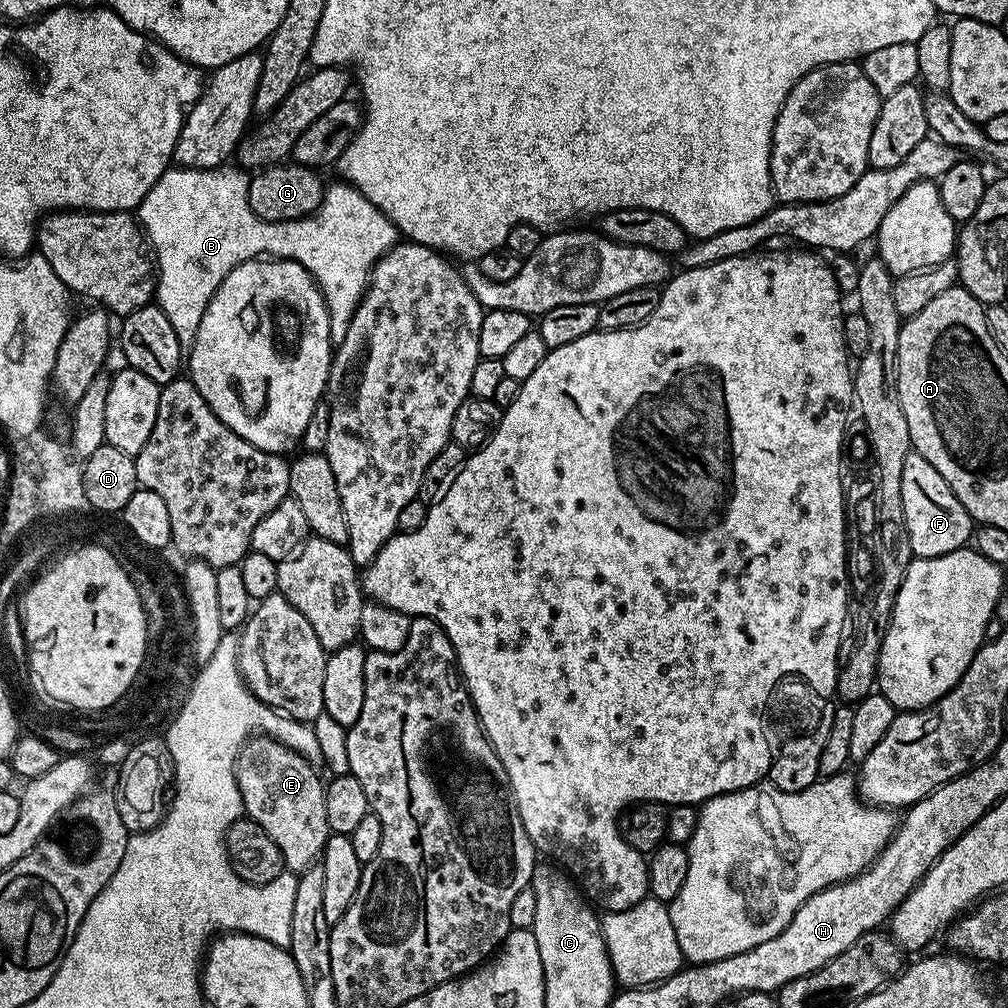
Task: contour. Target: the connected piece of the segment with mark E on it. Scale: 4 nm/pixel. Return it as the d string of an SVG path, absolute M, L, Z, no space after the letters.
M256 734L245 740L243 748L236 756L236 781L242 794L242 802L247 819L258 822L270 838L274 838L274 846L282 850L282 858L287 871L301 874L323 857L324 847L329 838L326 822L326 806L324 805L325 781L315 772L313 761L301 756L297 749L289 746L279 738L271 740L268 736Z

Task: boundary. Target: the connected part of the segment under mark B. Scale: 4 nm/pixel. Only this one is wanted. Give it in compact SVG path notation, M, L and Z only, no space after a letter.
M172 166L169 167L168 171L160 175L160 180L148 191L146 198L140 203L138 209L138 220L142 225L143 235L146 237L150 248L150 243L152 243L152 248L156 251L156 264L154 260L155 303L164 311L166 318L170 318L172 324L177 326L183 326L183 324L195 326L202 322L205 308L208 307L208 303L211 302L212 296L218 290L220 283L230 274L230 270L234 270L239 264L245 264L247 260L257 258L293 260L301 264L312 275L313 280L316 282L316 287L324 295L324 305L328 308L328 317L330 318L330 338L332 339L333 345L340 344L342 338L346 338L346 330L350 330L350 318L354 318L354 310L360 305L360 299L364 296L364 292L368 288L368 282L372 278L373 266L392 249L393 244L397 243L398 233L396 227L392 225L390 218L386 218L386 214L382 214L382 210L378 210L378 206L374 206L374 202L370 202L370 198L362 195L352 184L345 184L343 182L337 182L337 184L329 183L325 187L324 200L321 202L319 210L313 216L307 216L301 220L283 220L282 222L260 220L258 214L254 214L254 210L250 210L250 202L248 201L249 182L249 173L239 166L221 166L214 169L190 169Z

